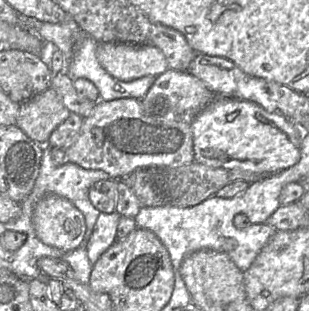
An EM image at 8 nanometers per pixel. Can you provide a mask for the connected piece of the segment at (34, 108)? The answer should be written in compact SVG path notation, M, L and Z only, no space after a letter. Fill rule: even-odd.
M49 87L20 104L16 126L31 140L44 145L51 132L70 114L61 97Z

